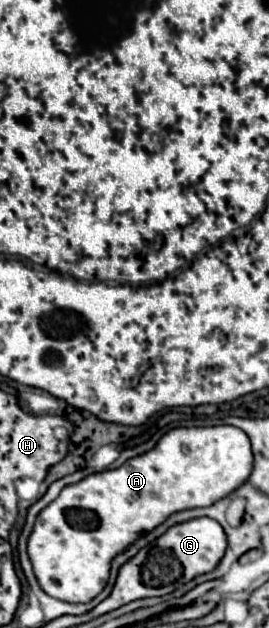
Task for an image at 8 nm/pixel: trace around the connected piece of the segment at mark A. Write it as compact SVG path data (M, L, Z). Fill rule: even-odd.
M231 425L181 427L163 435L149 453L133 457L117 469L93 473L75 485L67 485L59 497L37 515L35 529L29 537L27 551L41 589L67 603L89 603L105 589L111 573L111 561L119 553L131 547L139 537L159 527L169 515L185 509L211 507L219 499L229 497L247 481L251 469L251 441L241 429Z

